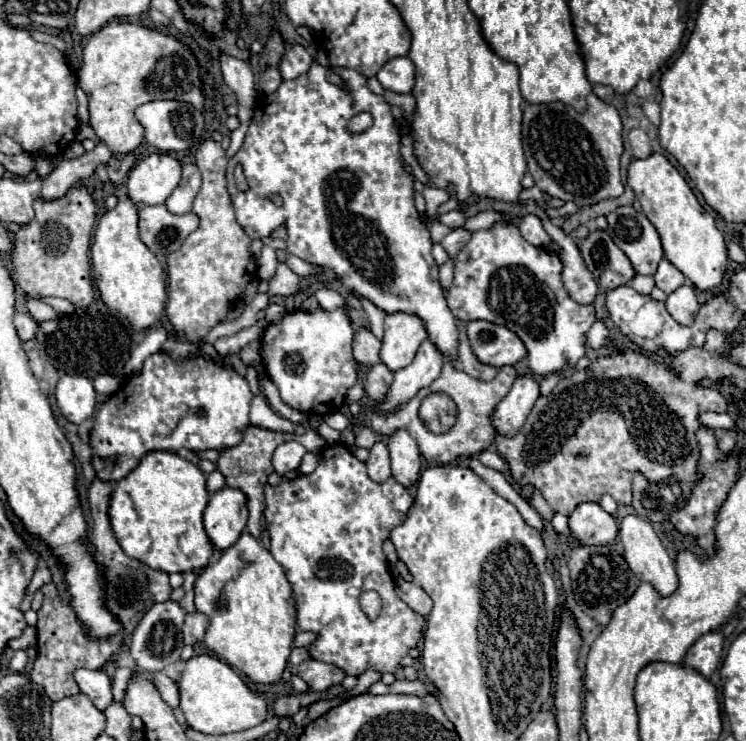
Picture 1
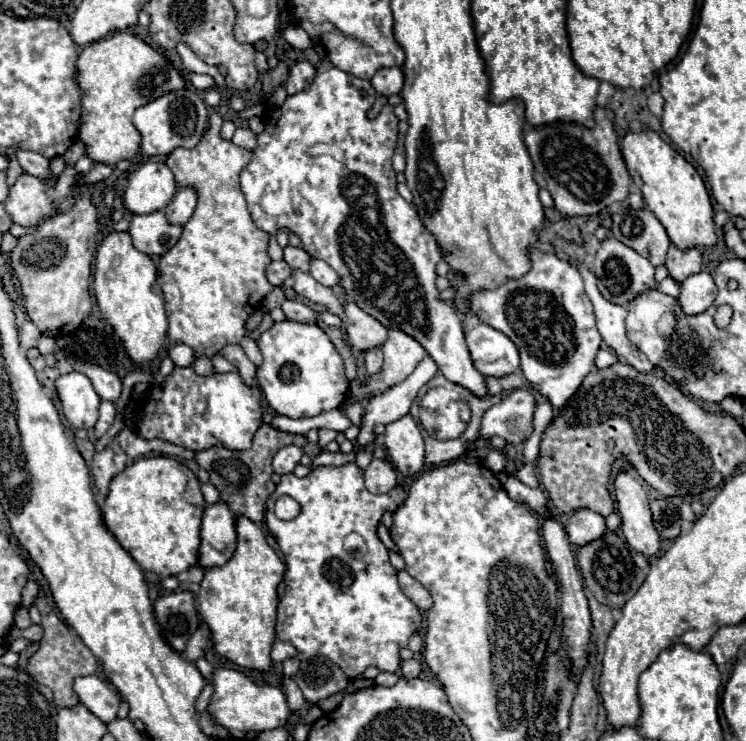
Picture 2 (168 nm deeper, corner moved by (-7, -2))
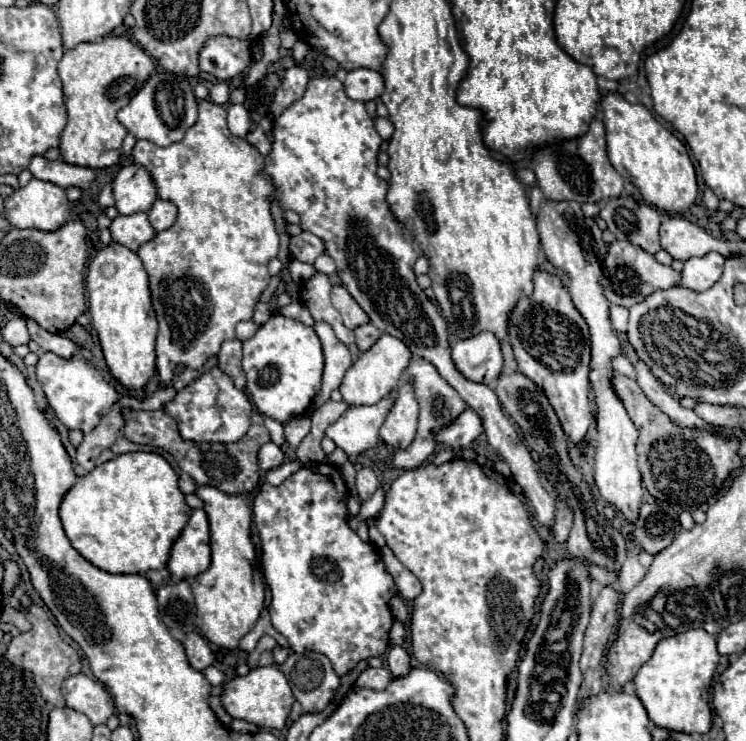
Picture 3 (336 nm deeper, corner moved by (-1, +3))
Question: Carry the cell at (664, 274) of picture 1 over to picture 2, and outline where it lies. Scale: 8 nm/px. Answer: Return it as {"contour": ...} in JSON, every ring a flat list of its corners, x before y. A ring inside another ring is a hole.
{"contour":[[671,244,669,252,667,252,667,262,665,266,669,268,671,272,671,278,675,280,685,280,689,274,695,274,701,270,703,266,703,256,701,256,701,248,693,246,693,248,687,248,687,250,681,250,677,248,675,244]]}

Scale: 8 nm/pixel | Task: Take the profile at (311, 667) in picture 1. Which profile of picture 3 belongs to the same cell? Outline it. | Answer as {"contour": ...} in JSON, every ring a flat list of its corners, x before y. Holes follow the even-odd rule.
{"contour":[[291,653,279,669,285,673,303,713,321,713,339,687,339,675,321,653]]}

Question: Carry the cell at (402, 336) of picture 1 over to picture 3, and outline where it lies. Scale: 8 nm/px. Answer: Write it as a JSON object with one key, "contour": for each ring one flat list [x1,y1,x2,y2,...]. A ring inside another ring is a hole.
{"contour":[[381,335,379,341,365,353,361,353,361,357,353,363,353,367,347,369,343,383,339,387,343,401,347,405,373,405,379,399,383,399,391,389,395,389,399,385,399,379,403,375,403,371,407,369,411,361,411,351,409,347,405,347,405,343,401,343,401,339,393,339,393,335]]}

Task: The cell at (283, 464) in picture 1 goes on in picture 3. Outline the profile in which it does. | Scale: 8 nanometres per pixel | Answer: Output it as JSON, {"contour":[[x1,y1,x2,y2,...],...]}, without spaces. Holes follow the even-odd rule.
{"contour":[[273,441,265,443,261,449,259,449,259,467,263,471,271,471,271,469,277,469,281,463,283,463,285,455,283,455,283,449,279,445,275,445]]}

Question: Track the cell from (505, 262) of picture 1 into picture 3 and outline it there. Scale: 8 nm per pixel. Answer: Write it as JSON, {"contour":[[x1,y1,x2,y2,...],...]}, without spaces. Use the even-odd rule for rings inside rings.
{"contour":[[537,269,533,283,533,295,521,297,509,315,509,343,519,371,545,391,563,431,571,441,579,443,587,437,593,423,593,399,589,395,589,327,577,307,573,307,573,299,569,299,569,291,565,291,565,283,559,275]]}

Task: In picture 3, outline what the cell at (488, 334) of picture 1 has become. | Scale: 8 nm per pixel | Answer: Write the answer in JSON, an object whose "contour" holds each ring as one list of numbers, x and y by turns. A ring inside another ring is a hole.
{"contour":[[481,331,481,335,473,335,469,339,457,339,453,361,467,379,491,383,499,377,503,367,499,339,491,331]]}

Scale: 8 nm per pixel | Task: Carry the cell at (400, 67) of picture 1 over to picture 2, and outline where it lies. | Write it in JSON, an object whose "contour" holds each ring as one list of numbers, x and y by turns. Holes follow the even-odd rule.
{"contour":[[383,68,371,78,371,86,377,96,399,94,399,88,403,88,403,76,399,76,399,68]]}

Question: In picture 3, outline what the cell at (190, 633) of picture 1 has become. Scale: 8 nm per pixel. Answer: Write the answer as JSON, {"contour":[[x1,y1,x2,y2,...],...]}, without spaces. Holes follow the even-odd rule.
{"contour":[[189,633,185,639,183,639,183,647,185,647,185,653,187,653,187,659,191,663,193,669,197,671,203,671,205,667,209,667,213,663,213,655,211,655,211,649,207,645,207,641,199,635,199,633]]}

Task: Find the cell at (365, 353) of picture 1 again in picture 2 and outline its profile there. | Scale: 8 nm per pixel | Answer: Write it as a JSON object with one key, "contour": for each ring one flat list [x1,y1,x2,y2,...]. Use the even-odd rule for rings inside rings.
{"contour":[[345,302,345,314,347,314,345,332,353,350,365,352,367,348,383,344,383,340,387,338,387,328,383,328,383,324,379,324,373,316,363,312,353,302]]}

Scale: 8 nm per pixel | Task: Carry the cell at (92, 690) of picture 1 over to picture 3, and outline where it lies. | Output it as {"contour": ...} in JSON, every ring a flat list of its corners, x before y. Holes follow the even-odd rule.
{"contour":[[85,673,71,675,63,681,61,691,67,699,67,705,75,711,85,713,93,725,101,725,115,711,113,699,103,683]]}

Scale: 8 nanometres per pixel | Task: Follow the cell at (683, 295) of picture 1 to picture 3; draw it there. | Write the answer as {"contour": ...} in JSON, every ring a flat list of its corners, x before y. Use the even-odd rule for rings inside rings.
{"contour":[[715,251,707,253,705,257,693,257,685,261,679,285,689,287,691,291,707,291,721,277,723,261,725,257]]}

